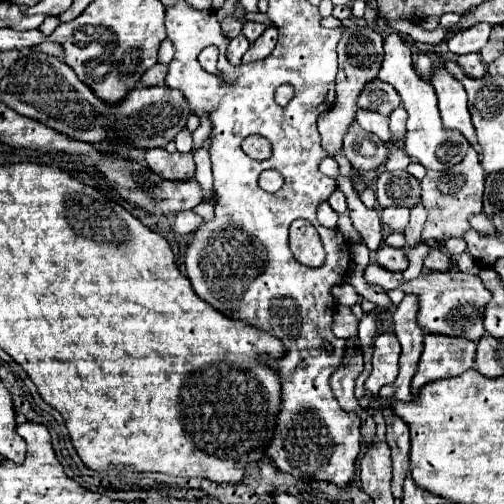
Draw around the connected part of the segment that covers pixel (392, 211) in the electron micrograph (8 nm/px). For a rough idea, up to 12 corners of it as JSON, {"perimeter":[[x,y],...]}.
{"perimeter":[[388,207],[382,223],[392,231],[404,231],[410,209]]}

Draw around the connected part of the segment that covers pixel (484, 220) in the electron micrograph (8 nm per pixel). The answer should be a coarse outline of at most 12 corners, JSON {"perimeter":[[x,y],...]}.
{"perimeter":[[484,213],[470,217],[480,235],[494,235],[492,221]]}

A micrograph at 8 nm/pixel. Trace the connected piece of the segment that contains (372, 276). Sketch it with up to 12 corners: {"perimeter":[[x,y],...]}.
{"perimeter":[[370,263],[364,281],[420,297],[428,333],[484,335],[492,299],[478,275],[400,273]]}

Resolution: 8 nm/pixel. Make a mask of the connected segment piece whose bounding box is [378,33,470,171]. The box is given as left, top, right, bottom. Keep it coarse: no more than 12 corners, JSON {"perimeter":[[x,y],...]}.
{"perimeter":[[398,33],[384,39],[378,79],[408,111],[404,151],[442,171],[470,147],[442,125],[434,87],[416,75]]}

